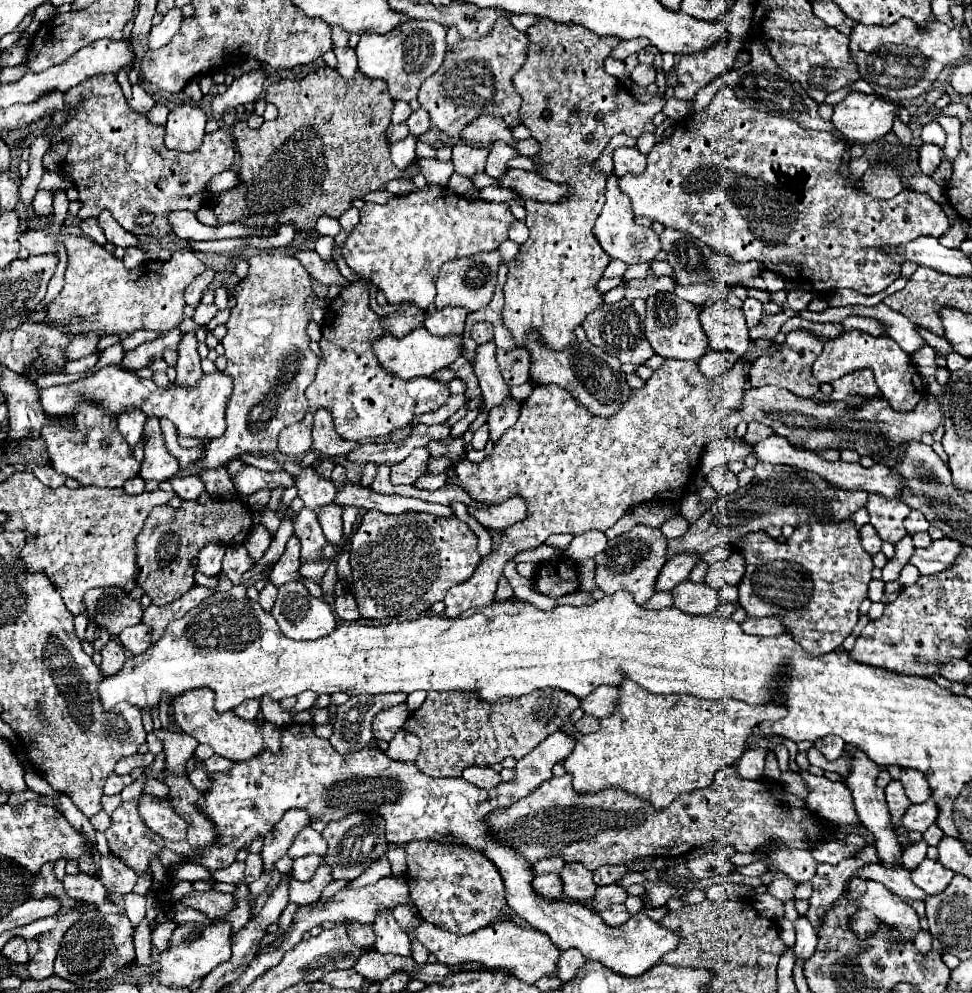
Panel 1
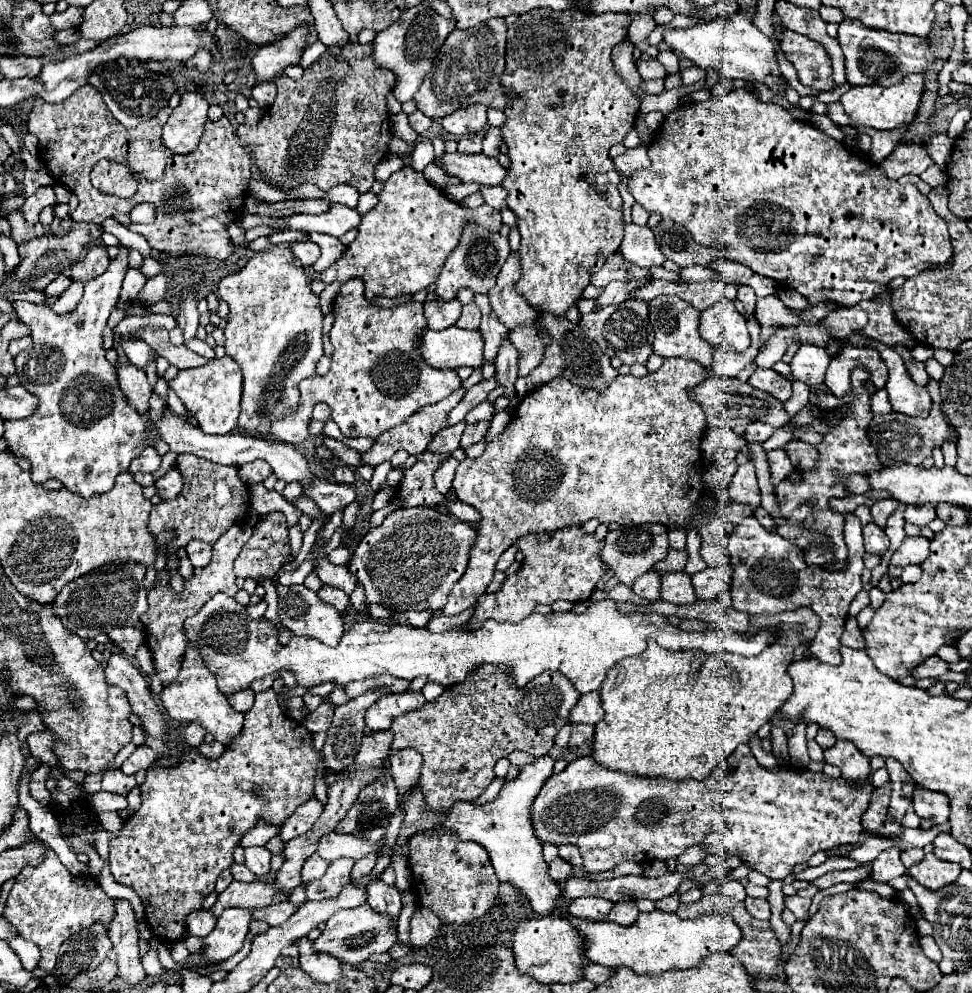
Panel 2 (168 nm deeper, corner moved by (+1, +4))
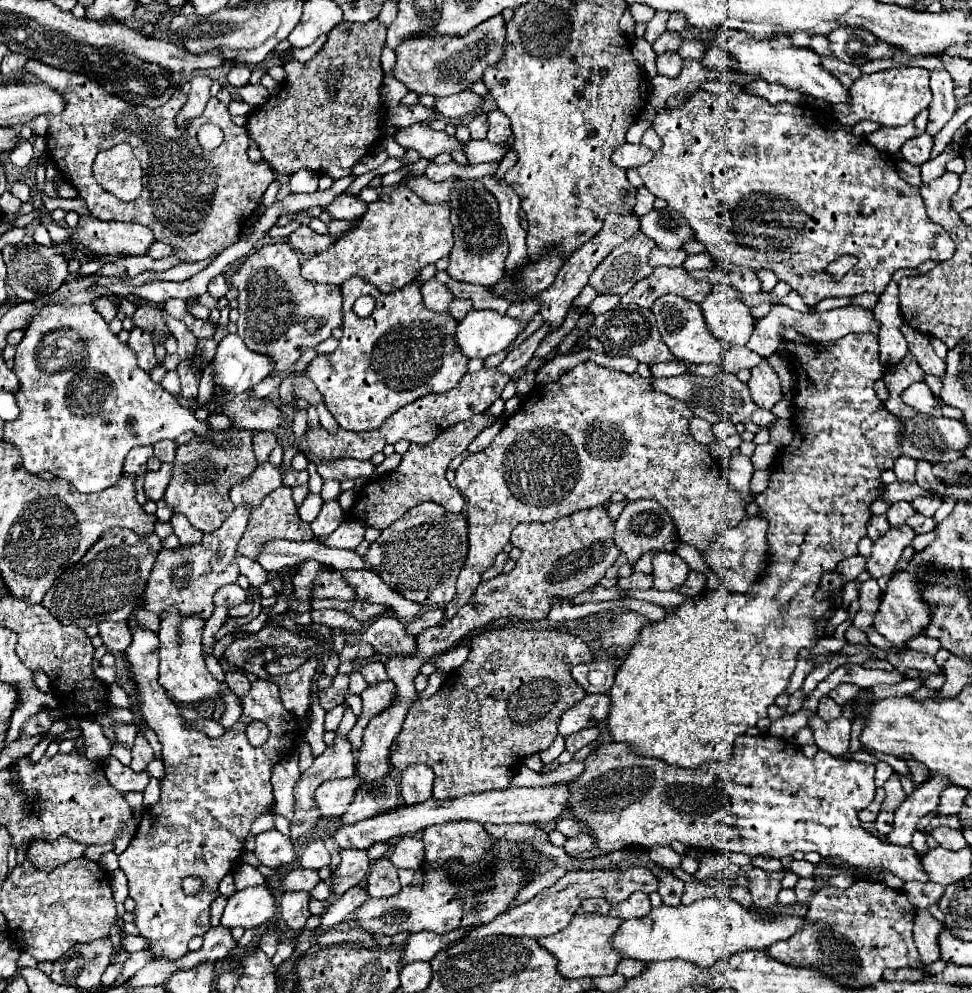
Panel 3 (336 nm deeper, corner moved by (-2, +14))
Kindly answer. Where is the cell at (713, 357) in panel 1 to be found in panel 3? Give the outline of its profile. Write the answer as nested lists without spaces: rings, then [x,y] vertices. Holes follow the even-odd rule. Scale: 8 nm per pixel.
[[[729,346],[727,352],[723,354],[720,367],[722,370],[725,370],[725,372],[737,374],[737,372],[743,370],[743,368],[751,370],[751,368],[757,366],[759,362],[761,362],[761,356],[757,356],[757,354],[751,352],[749,348],[745,348],[745,346]]]

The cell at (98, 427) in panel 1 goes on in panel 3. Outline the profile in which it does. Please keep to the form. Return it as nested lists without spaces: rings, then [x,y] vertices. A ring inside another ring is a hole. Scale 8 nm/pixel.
[[[93,304],[45,306],[33,318],[29,328],[25,328],[25,336],[15,352],[13,372],[21,384],[17,390],[21,414],[17,420],[5,422],[5,440],[19,448],[23,464],[31,474],[51,472],[85,494],[113,486],[121,478],[125,456],[135,446],[175,440],[185,430],[195,430],[197,436],[211,438],[219,446],[227,442],[229,428],[221,432],[209,430],[205,420],[197,420],[189,408],[177,404],[167,390],[137,366],[133,350],[109,330],[109,324]]]

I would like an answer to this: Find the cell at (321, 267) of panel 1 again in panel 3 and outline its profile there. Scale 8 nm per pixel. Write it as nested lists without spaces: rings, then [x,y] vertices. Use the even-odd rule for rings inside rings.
[[[303,224],[301,228],[297,228],[297,230],[289,236],[291,248],[295,248],[297,252],[307,254],[307,256],[313,256],[313,254],[317,254],[317,252],[327,250],[333,242],[335,242],[335,238],[333,238],[331,234],[325,234],[325,236],[315,234],[315,232],[313,232],[309,226],[305,226],[305,224]]]

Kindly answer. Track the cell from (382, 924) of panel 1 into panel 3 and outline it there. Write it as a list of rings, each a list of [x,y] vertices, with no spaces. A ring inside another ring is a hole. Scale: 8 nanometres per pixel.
[[[379,858],[373,862],[369,876],[367,876],[367,892],[373,898],[383,898],[383,896],[393,896],[401,888],[397,880],[397,868],[387,860]]]

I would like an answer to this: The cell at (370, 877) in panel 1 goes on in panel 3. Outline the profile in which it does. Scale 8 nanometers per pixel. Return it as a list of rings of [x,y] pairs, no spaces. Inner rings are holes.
[[[413,764],[407,770],[403,770],[401,778],[401,796],[405,804],[419,804],[427,798],[431,798],[433,788],[433,770],[423,764]]]

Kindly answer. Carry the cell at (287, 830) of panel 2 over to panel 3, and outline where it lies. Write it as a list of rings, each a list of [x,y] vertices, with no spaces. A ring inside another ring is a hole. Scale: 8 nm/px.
[[[355,774],[345,780],[325,782],[317,790],[317,806],[323,816],[337,816],[341,818],[347,812],[347,806],[353,802],[355,792],[363,786],[363,780]]]

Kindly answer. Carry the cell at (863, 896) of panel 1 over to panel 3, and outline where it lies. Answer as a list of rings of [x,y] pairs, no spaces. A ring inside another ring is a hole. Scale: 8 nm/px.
[[[931,776],[929,782],[917,786],[913,794],[897,808],[895,812],[895,828],[887,836],[887,842],[909,846],[911,836],[915,832],[915,824],[919,818],[923,818],[929,812],[935,812],[937,800],[941,798],[941,792],[953,784],[951,780],[945,780],[945,776]]]

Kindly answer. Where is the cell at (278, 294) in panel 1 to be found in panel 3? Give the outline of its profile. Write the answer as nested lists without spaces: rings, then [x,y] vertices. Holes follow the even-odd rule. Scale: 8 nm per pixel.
[[[287,242],[267,244],[251,254],[233,274],[231,284],[239,288],[239,336],[245,344],[275,360],[273,374],[281,374],[299,360],[305,350],[315,348],[343,324],[341,288],[335,284],[307,282],[301,276],[297,252]]]

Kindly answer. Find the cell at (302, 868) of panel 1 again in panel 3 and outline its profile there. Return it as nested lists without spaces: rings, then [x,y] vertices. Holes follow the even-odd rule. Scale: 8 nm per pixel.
[[[313,840],[313,842],[305,848],[305,852],[303,852],[303,856],[301,856],[301,866],[303,866],[303,868],[321,870],[321,868],[329,866],[329,862],[331,862],[331,856],[329,856],[329,852],[325,850],[325,846],[323,846],[321,840]]]

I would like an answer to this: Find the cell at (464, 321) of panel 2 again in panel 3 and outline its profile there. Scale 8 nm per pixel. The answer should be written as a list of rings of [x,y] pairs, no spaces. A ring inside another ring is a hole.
[[[453,300],[449,304],[449,314],[455,318],[455,320],[463,320],[467,316],[467,312],[471,312],[473,306],[469,300]]]

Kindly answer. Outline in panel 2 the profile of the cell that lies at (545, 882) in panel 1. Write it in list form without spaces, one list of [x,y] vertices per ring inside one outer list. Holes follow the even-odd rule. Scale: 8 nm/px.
[[[556,858],[554,862],[550,862],[550,878],[554,882],[566,882],[566,878],[570,878],[572,874],[572,866],[568,862],[564,862],[562,858]]]

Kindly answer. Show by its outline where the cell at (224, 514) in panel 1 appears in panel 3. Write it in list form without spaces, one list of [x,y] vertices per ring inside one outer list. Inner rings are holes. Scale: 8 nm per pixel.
[[[233,430],[233,436],[229,436],[229,444],[225,448],[217,448],[213,440],[195,438],[179,444],[173,462],[173,476],[163,500],[177,514],[185,514],[195,528],[205,528],[205,532],[217,530],[235,508],[229,500],[231,486],[243,482],[257,466],[251,448],[251,434],[253,432],[249,430]]]

